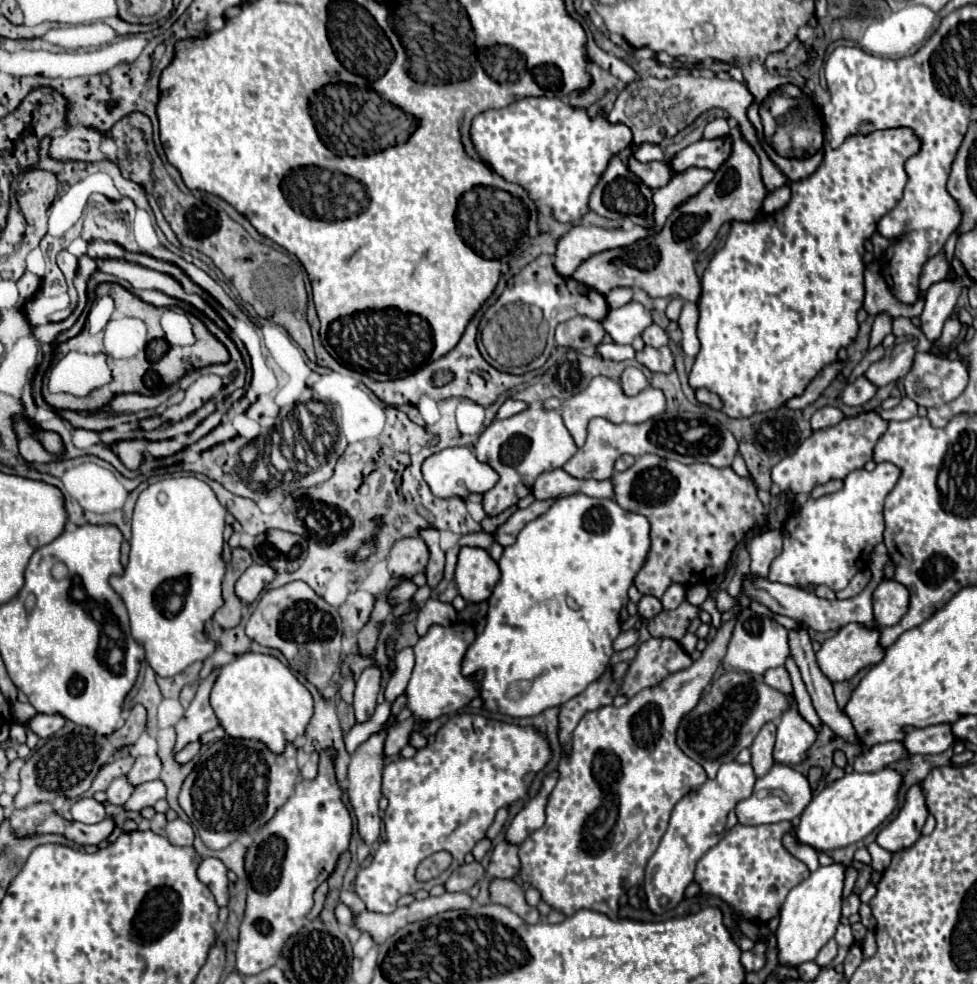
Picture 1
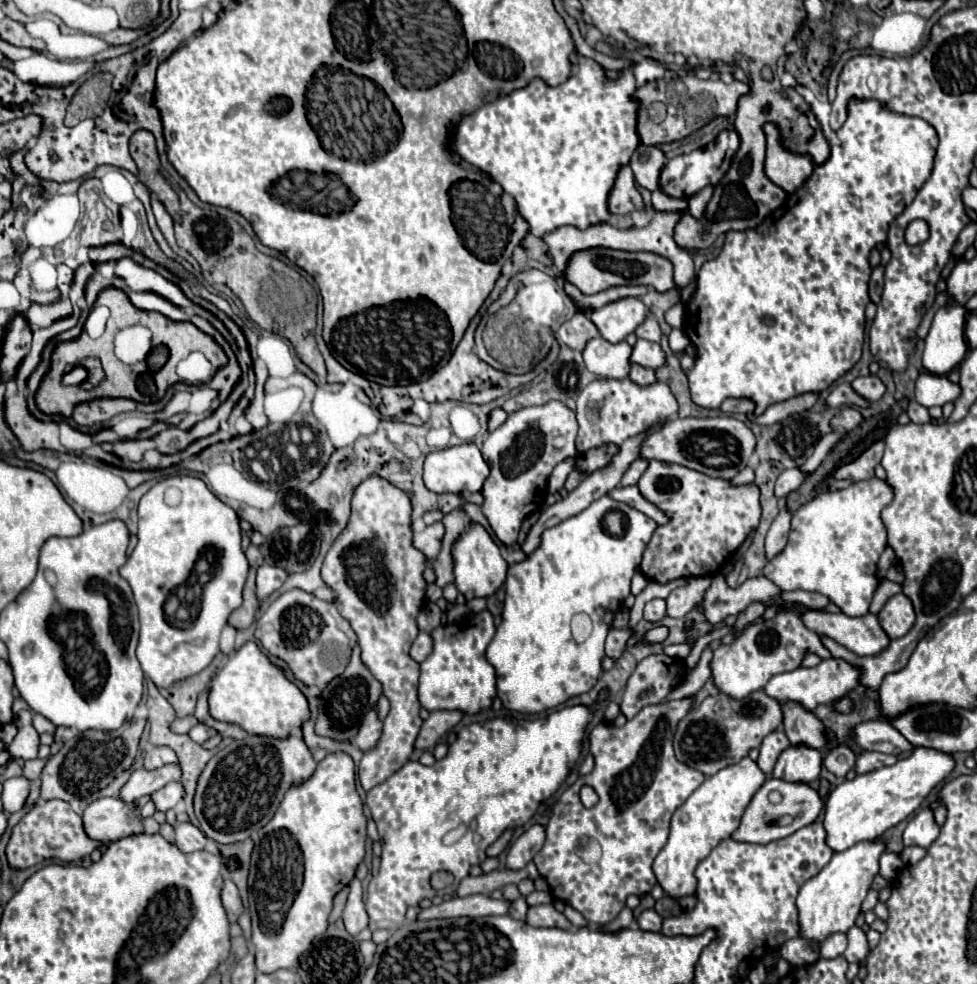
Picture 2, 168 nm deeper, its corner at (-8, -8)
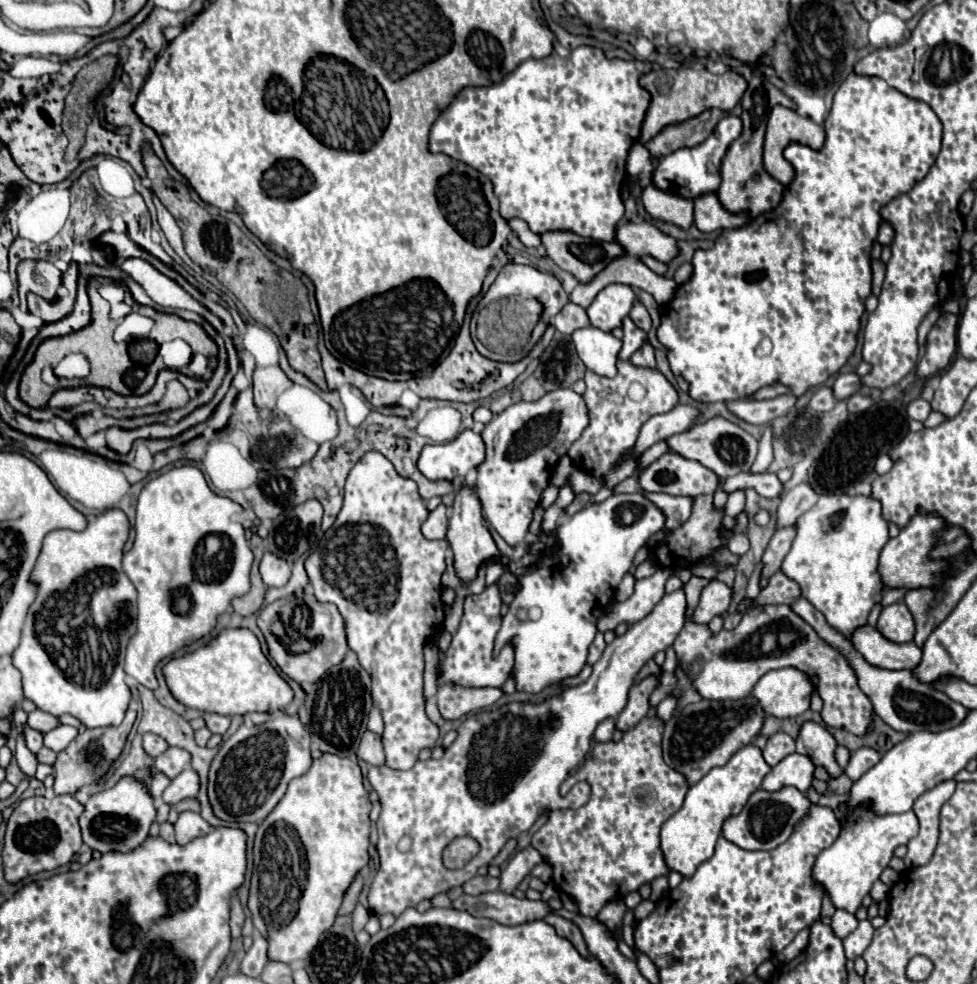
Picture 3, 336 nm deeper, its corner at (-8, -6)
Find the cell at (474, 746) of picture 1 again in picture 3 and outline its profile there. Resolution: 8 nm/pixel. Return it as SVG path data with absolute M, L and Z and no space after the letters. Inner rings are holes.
M684 587L674 593L666 593L656 603L652 613L648 613L642 621L630 625L624 635L606 645L602 657L592 665L592 675L584 683L568 687L560 695L554 695L542 703L512 701L504 707L492 709L490 713L480 713L464 719L456 729L456 741L440 759L416 761L416 765L408 771L390 769L386 765L370 767L368 781L376 789L382 803L382 813L376 821L380 835L376 845L380 853L380 869L370 887L370 911L376 915L392 913L398 917L404 909L416 907L424 899L432 899L438 893L446 893L452 887L464 885L476 875L482 863L490 865L504 843L528 831L544 811L564 809L564 799L558 793L560 783L570 775L572 769L584 763L598 723L608 717L616 719L626 707L628 691L644 663L674 643L676 635L686 623L686 607ZM460 835L470 835L476 839L480 853L464 869L446 869L442 865L442 849Z

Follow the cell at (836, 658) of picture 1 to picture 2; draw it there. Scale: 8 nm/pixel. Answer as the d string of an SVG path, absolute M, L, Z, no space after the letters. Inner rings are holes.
M830 657L830 659L824 659L820 661L816 667L798 667L794 671L788 671L788 673L780 673L776 677L772 677L768 681L768 685L764 687L764 691L774 697L776 701L784 703L784 701L798 701L802 703L808 711L814 711L818 705L822 703L830 703L830 701L836 701L840 697L844 697L846 693L854 691L858 685L860 685L860 665L852 665L844 659L836 659L836 657Z

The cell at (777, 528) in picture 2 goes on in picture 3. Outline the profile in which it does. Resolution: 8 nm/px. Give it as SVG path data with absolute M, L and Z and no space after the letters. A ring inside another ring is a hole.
M802 481L794 489L790 489L786 497L782 497L778 507L778 527L788 527L796 523L796 519L804 511L808 511L816 501L818 501L818 493L812 491L808 481Z

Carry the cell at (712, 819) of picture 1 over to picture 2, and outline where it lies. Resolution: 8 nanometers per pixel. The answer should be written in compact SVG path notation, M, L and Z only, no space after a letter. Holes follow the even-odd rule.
M744 757L736 765L720 769L716 775L706 777L704 783L680 805L670 823L670 837L664 849L654 859L654 875L664 889L664 893L672 899L680 899L686 895L694 895L696 891L696 877L694 869L708 853L724 839L730 839L732 833L740 825L740 817L752 799L752 795L760 789L766 781L766 775L758 769L758 765Z

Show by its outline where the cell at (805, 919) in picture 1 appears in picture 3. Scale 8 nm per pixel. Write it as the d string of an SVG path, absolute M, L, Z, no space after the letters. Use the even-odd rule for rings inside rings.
M864 801L844 817L838 839L818 855L814 865L814 879L822 883L830 893L836 909L856 913L864 895L870 893L874 881L894 857L894 849L906 845L916 833L918 819L912 809L900 815L876 815L872 809L872 801Z

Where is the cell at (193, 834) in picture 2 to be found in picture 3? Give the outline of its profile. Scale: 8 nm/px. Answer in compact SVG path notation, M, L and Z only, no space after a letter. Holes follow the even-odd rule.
M184 811L184 813L180 813L174 829L176 829L176 843L186 845L196 837L206 835L210 831L210 825L200 817L200 813Z

